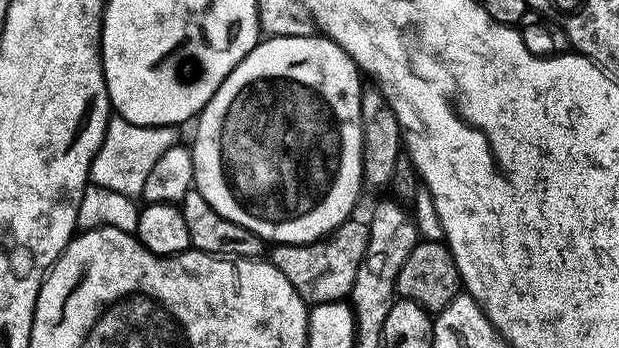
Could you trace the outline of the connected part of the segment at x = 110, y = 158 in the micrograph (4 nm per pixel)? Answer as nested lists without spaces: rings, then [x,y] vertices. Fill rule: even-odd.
[[[110,115],[103,142],[95,154],[92,166],[89,167],[90,181],[127,197],[140,197],[147,174],[154,169],[155,162],[158,162],[167,150],[179,144],[177,132],[178,129],[173,126],[168,128],[139,126],[127,122],[119,115]]]

